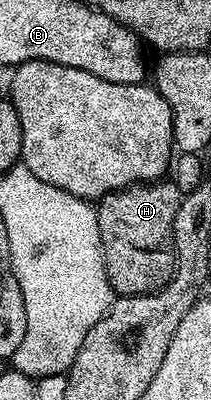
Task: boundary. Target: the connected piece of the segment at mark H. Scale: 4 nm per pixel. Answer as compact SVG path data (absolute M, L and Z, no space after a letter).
M159 179L149 183L130 185L114 193L106 193L97 202L98 226L102 240L102 258L106 260L106 274L115 294L136 296L161 289L174 273L173 220L179 201L184 194L172 179Z

